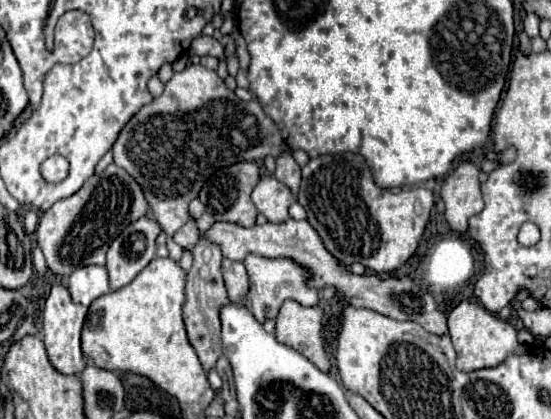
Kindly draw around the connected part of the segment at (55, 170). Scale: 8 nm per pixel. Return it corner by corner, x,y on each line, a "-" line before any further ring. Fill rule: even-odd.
45,165
45,179
51,183
57,183
65,177
67,171
69,171
67,165

